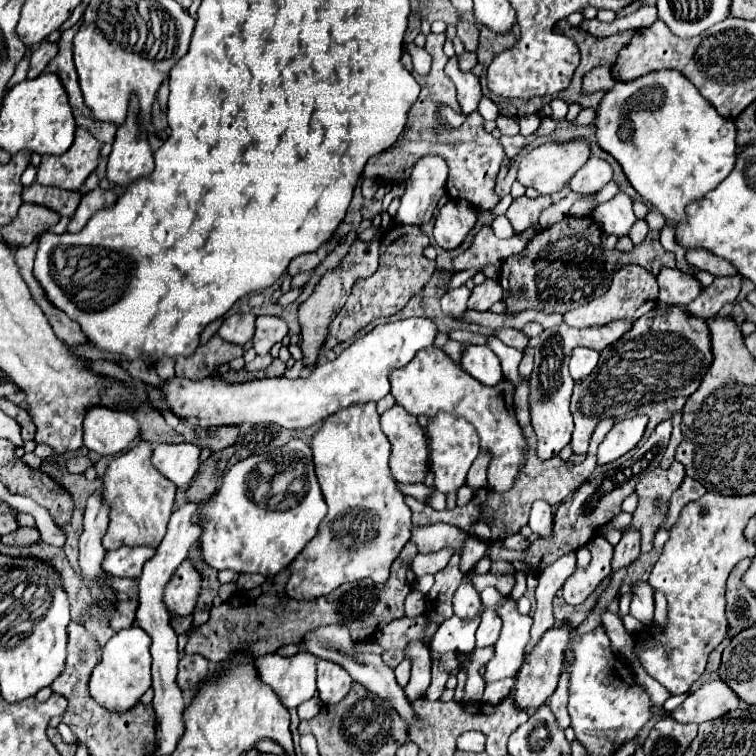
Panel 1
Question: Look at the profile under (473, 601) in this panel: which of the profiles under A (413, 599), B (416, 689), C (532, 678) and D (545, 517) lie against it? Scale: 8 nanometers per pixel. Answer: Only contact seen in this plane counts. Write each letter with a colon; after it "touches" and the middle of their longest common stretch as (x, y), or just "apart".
A: apart
B: apart
C: apart
D: apart

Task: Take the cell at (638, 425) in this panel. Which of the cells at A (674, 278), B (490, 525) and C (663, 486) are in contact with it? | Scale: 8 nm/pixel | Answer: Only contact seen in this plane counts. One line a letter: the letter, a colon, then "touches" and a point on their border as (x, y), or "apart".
A: apart
B: touches (601, 441)
C: apart

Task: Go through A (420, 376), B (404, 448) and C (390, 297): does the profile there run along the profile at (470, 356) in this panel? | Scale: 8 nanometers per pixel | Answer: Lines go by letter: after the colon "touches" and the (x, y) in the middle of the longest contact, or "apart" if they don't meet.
A: touches (477, 379)
B: apart
C: apart

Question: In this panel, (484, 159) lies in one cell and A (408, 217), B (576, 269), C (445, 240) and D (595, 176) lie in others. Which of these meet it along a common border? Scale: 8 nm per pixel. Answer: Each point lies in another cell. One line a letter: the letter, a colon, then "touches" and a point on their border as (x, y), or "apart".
A: touches (436, 155)
B: apart
C: touches (466, 201)
D: apart

